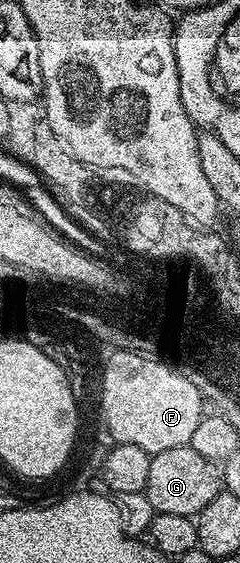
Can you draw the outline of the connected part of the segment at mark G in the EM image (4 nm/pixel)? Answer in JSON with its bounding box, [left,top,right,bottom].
[145,445,223,517]

